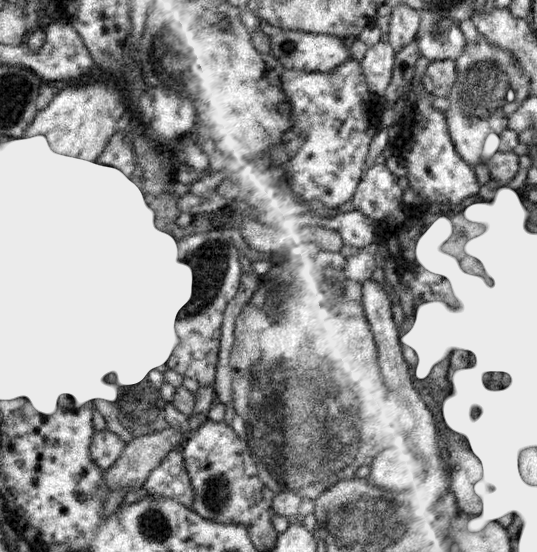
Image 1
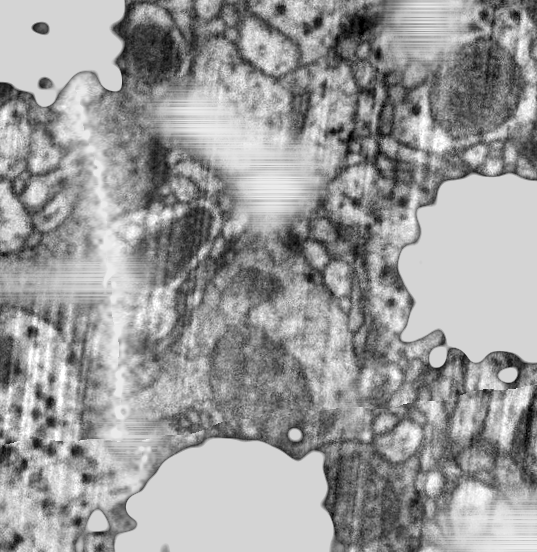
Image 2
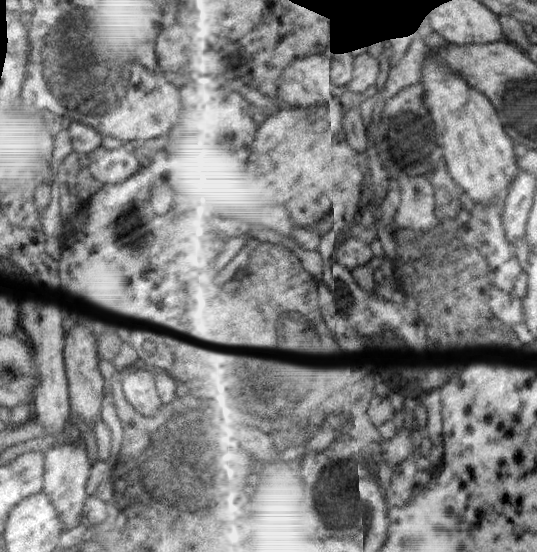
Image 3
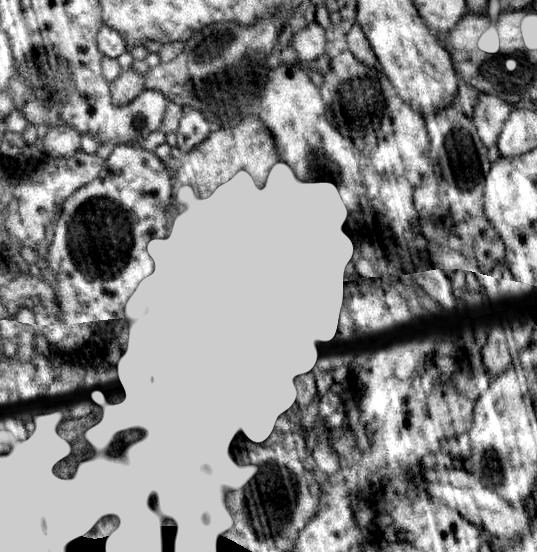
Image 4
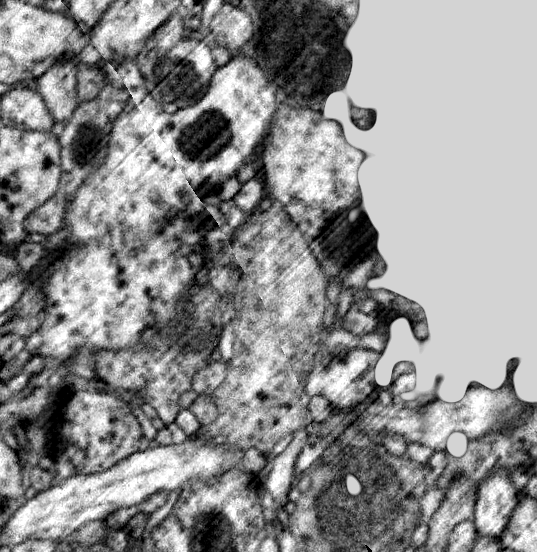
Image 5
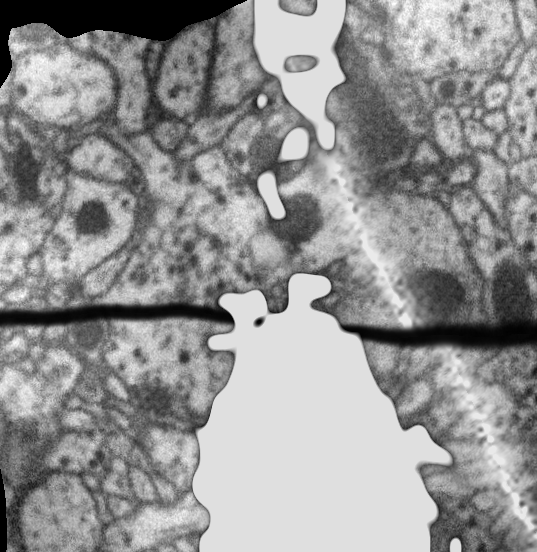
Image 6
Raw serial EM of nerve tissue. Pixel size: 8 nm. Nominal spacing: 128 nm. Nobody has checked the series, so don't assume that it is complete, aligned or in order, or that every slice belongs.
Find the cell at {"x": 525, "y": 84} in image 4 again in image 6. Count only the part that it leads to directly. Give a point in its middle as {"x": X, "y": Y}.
{"x": 61, "y": 87}

